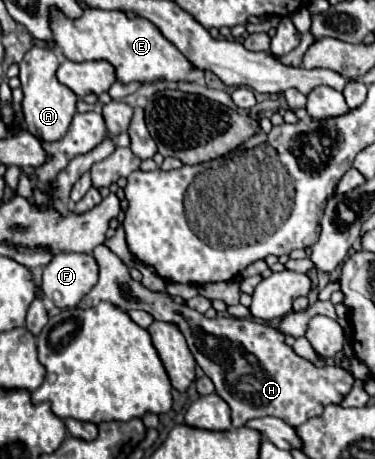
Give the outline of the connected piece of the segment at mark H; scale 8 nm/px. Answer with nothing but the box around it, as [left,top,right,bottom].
[79,244,353,428]

